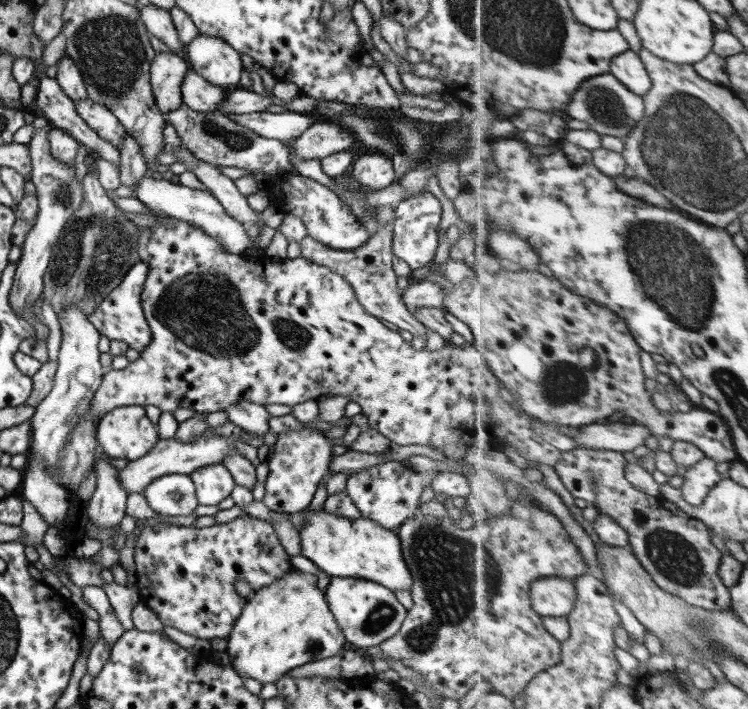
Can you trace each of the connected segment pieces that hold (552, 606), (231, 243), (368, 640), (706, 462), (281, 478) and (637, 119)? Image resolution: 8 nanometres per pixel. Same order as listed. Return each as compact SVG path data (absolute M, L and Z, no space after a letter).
M548 577L538 579L531 590L532 604L536 612L548 616L567 617L578 602L575 579Z
M147 175L137 182L136 198L151 210L159 210L166 216L183 220L192 226L201 228L206 234L215 238L228 253L239 254L244 249L256 248L252 245L255 238L246 235L248 227L228 214L220 201L208 191L192 189L180 183L172 183L171 180L158 180Z
M333 577L325 590L325 601L346 640L360 649L379 645L396 634L407 616L407 610L396 599L394 591L369 580Z
M707 456L685 474L685 483L681 487L683 498L694 507L704 504L724 476L718 472L718 461Z
M292 413L270 417L269 432L276 434L276 443L272 445L273 456L267 460L268 472L264 490L266 494L262 502L272 510L274 514L292 514L306 509L312 501L316 489L320 485L324 476L328 473L330 461L332 460L332 444L320 429L306 428L301 422L298 422Z
M604 74L588 79L579 88L569 106L567 113L572 118L583 120L590 124L602 136L614 136L626 141L638 128L647 114L645 95L638 95L626 86L614 74Z

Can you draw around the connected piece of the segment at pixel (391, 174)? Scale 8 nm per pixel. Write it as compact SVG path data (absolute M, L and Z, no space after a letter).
M382 153L362 155L354 162L350 174L356 182L377 191L395 182L395 170L390 157Z

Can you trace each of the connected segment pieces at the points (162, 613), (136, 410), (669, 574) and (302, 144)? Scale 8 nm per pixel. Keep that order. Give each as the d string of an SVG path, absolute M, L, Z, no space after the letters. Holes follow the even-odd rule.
M248 515L204 528L160 522L154 526L146 526L141 531L136 539L134 552L137 579L135 586L140 602L157 615L162 625L172 626L202 640L226 639L236 620L242 615L247 599L257 590L270 586L293 570L289 555L281 546L273 525ZM238 580L246 582L252 588L248 597L240 596L234 589Z
M143 406L113 408L100 418L96 437L107 456L127 461L141 459L160 439Z
M578 447L563 453L565 459L558 466L555 466L555 470L566 488L574 498L583 499L589 505L596 507L600 513L614 517L616 523L629 532L635 556L642 561L646 570L652 573L654 580L662 588L672 592L672 594L682 596L690 604L706 608L706 610L728 610L728 606L732 606L731 588L724 582L720 571L724 554L714 544L712 534L710 534L710 526L702 520L692 518L678 504L674 504L664 497L657 497L640 491L626 478L626 468L631 462L628 462L624 453L616 450L596 450L586 447Z
M331 121L312 124L295 140L292 148L301 159L321 159L335 152L346 151L354 143L355 138L352 138L349 130Z

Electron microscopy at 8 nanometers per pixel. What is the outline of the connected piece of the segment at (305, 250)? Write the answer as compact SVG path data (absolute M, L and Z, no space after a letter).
M393 220L383 222L383 227L378 229L362 246L351 251L334 250L310 236L304 237L301 244L302 257L315 262L320 266L327 266L332 272L342 276L354 289L358 302L368 314L377 319L386 320L396 324L399 329L408 330L413 336L421 336L427 339L427 328L408 310L401 290L398 289L397 277L393 269Z

